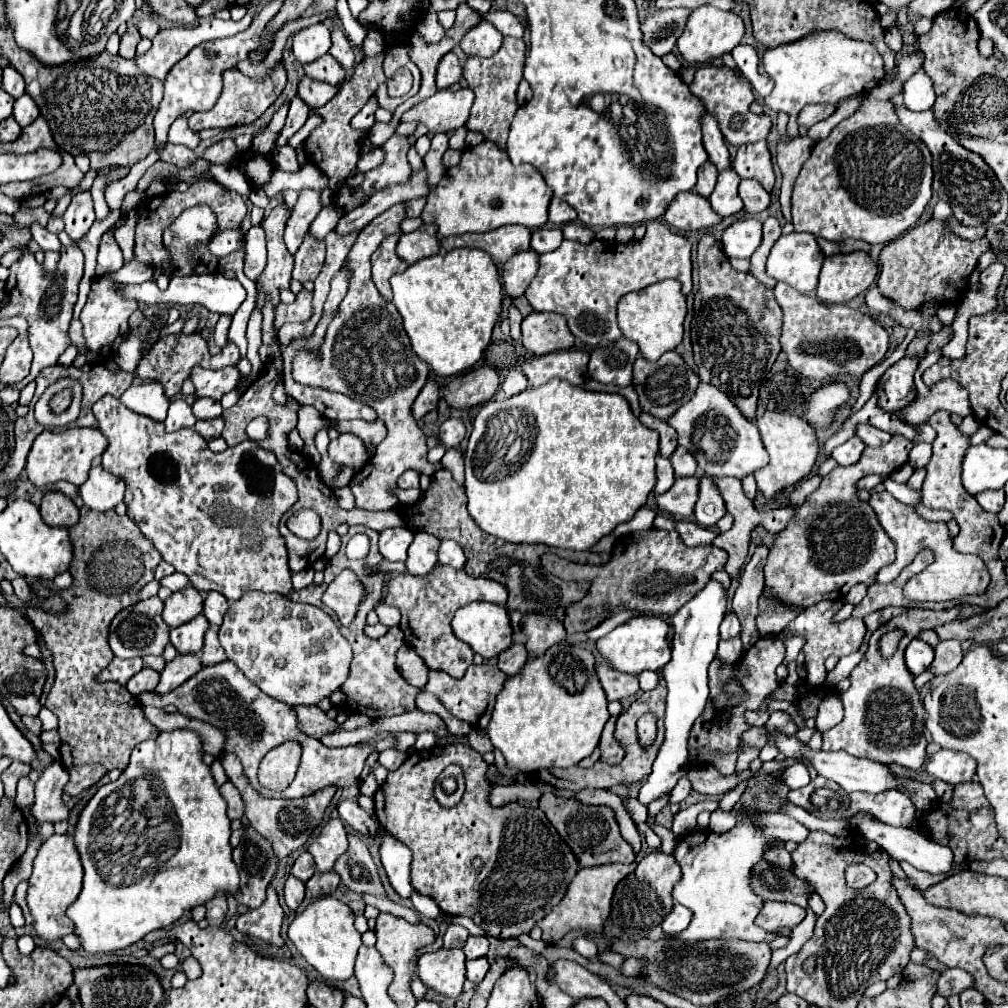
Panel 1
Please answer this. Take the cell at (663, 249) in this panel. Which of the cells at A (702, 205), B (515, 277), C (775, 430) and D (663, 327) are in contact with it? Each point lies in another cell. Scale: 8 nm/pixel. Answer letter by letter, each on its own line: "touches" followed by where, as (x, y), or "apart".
A: touches (670, 227)
B: touches (534, 277)
C: apart
D: touches (639, 290)

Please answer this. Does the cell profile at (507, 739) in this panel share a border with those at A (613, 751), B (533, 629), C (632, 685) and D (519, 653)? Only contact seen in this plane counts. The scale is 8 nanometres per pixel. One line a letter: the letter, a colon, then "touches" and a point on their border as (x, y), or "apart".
A: touches (602, 731)
B: touches (547, 650)
C: touches (599, 683)
D: touches (521, 670)

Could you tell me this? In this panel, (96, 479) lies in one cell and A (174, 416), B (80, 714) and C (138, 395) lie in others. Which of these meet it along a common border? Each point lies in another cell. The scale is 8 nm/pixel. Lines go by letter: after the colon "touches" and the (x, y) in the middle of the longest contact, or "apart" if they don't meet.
A: apart
B: touches (98, 510)
C: apart

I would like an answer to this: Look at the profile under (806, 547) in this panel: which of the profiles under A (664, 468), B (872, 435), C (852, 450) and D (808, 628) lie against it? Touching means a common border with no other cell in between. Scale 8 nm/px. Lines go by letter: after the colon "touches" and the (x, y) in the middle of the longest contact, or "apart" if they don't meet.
A: apart
B: touches (880, 446)
C: touches (853, 462)
D: touches (822, 600)

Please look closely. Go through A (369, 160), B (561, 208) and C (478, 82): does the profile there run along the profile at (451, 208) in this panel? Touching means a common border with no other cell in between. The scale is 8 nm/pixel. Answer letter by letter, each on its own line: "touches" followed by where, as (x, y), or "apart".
A: apart
B: touches (547, 210)
C: touches (495, 142)

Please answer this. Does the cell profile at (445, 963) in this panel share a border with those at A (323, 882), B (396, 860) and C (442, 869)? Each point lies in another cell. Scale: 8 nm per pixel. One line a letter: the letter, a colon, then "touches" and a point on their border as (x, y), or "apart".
A: apart
B: apart
C: apart

